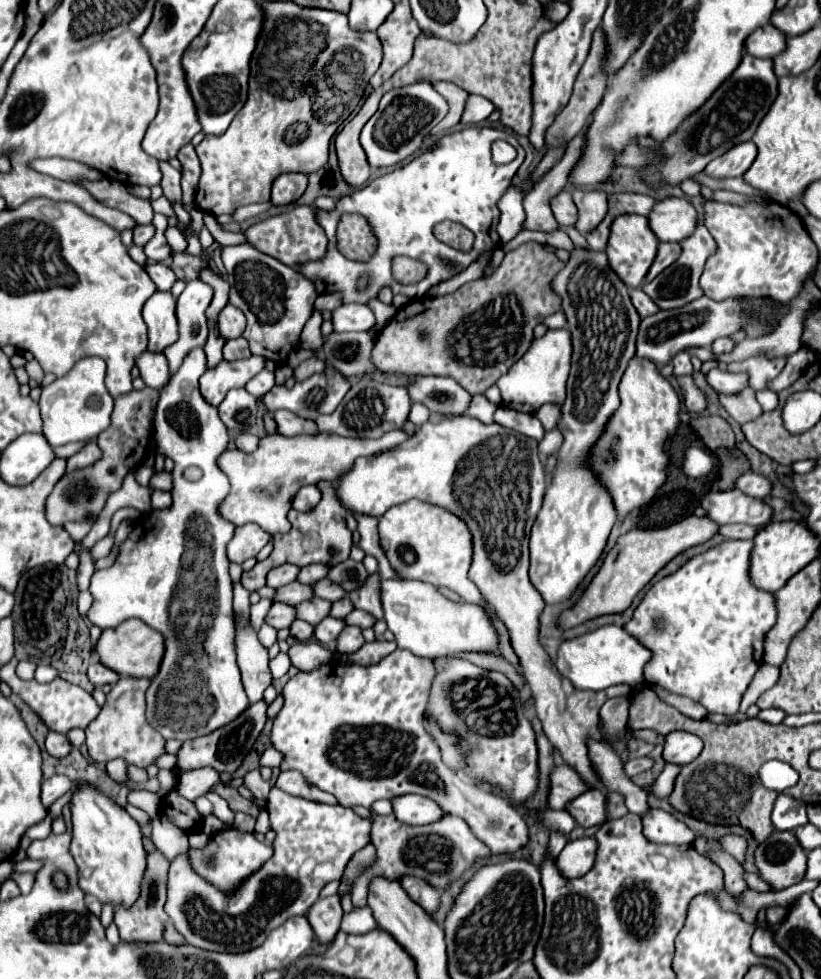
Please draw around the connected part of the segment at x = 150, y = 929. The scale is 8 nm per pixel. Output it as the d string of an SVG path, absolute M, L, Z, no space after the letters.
M144 838L144 850L146 850L146 870L140 886L140 898L132 906L116 906L114 910L114 924L118 926L120 938L128 942L158 942L162 940L162 928L168 920L164 912L166 902L166 882L168 882L168 868L170 860L154 846L150 838Z

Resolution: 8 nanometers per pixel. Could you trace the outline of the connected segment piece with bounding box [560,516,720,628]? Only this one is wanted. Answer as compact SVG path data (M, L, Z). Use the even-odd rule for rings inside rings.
M688 516L668 528L654 528L654 530L632 530L624 536L620 536L616 550L618 556L612 558L604 558L604 564L600 568L600 572L594 576L592 584L588 586L588 590L584 592L584 596L580 598L580 602L572 608L566 610L562 614L562 628L574 628L578 624L584 624L586 620L592 620L596 616L604 616L604 614L618 614L624 612L634 598L638 596L638 592L656 576L658 570L662 570L672 558L676 558L678 554L682 554L684 550L704 544L706 540L714 538L720 532L720 524L712 522L710 518L702 516Z

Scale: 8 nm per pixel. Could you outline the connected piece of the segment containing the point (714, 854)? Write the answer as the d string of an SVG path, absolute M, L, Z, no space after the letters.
M696 838L694 846L700 854L708 854L708 858L712 858L712 862L716 862L722 872L724 872L724 888L728 890L728 894L732 894L734 898L738 898L740 894L744 894L744 890L748 890L748 884L744 880L746 870L726 852L718 850L718 846L708 844L704 838Z

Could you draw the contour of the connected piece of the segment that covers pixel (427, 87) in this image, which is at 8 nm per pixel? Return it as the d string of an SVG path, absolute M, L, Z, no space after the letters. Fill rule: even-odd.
M418 82L418 84L408 84L398 90L390 90L382 96L380 106L376 114L366 122L360 134L360 144L368 156L370 166L380 168L380 166L394 166L414 154L424 136L430 134L430 130L446 116L448 112L448 102L444 100L442 94L434 90L430 82Z

